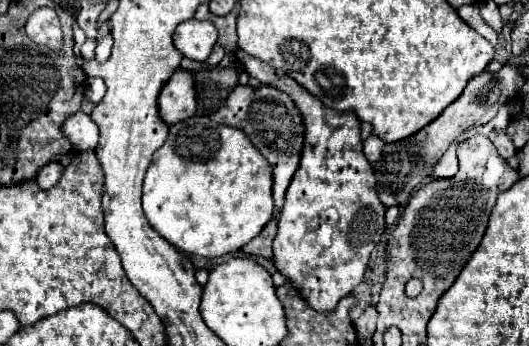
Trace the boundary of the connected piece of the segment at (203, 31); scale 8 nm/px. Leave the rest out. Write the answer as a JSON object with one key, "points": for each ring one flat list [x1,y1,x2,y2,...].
{"points":[[186,20,174,32,174,46,190,60,206,60,216,44,218,32,210,20]]}

